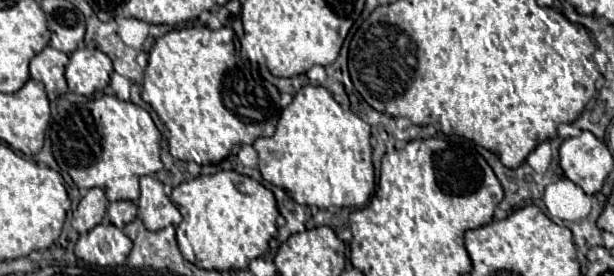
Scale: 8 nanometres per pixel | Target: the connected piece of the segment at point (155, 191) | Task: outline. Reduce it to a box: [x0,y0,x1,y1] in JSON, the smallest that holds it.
[138,175,182,231]

